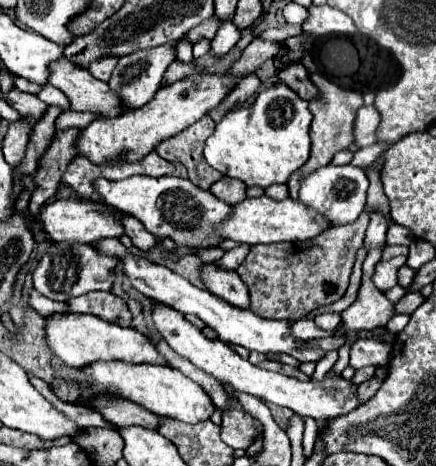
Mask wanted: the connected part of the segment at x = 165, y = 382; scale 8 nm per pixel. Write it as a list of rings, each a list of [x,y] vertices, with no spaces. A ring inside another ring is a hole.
[[[113,361],[113,363],[93,363],[93,367],[85,367],[81,371],[99,385],[115,385],[125,399],[143,405],[145,409],[149,409],[159,417],[171,417],[183,423],[199,423],[207,421],[215,411],[209,395],[195,381],[191,381],[189,377],[171,367],[129,365]]]

